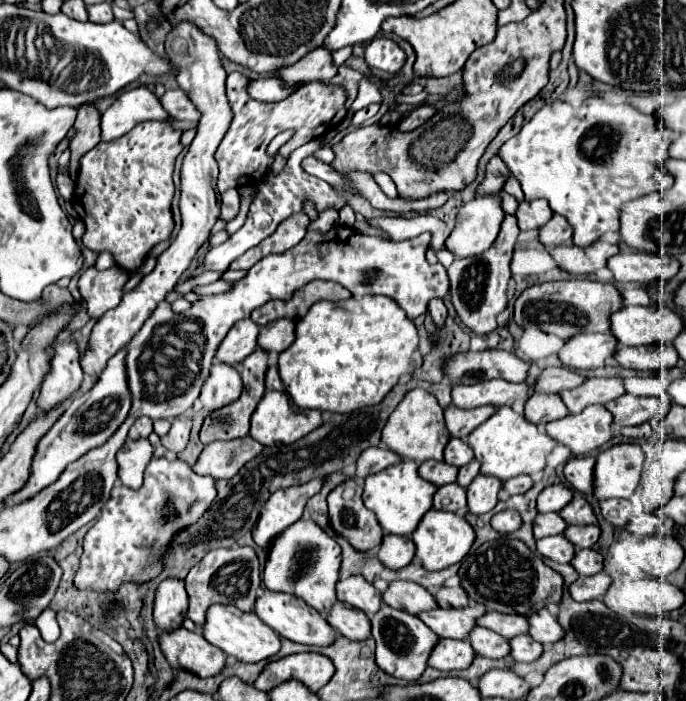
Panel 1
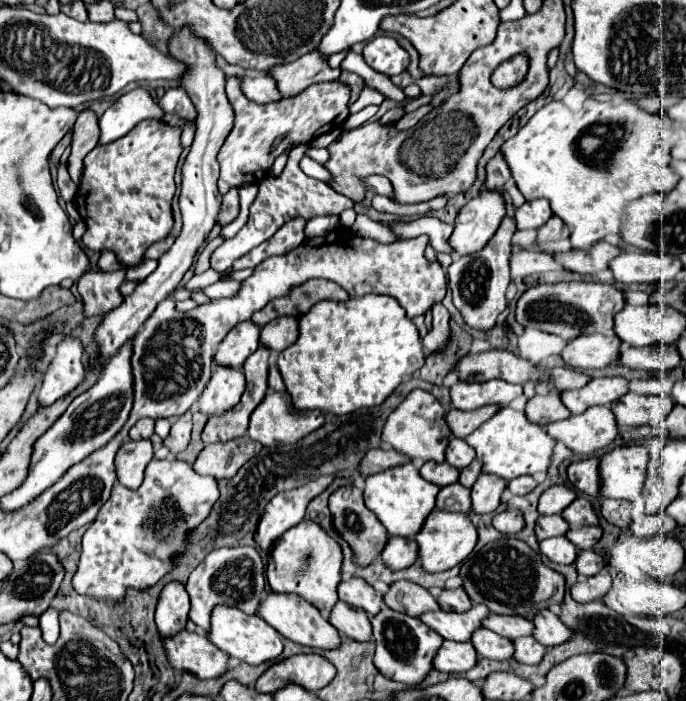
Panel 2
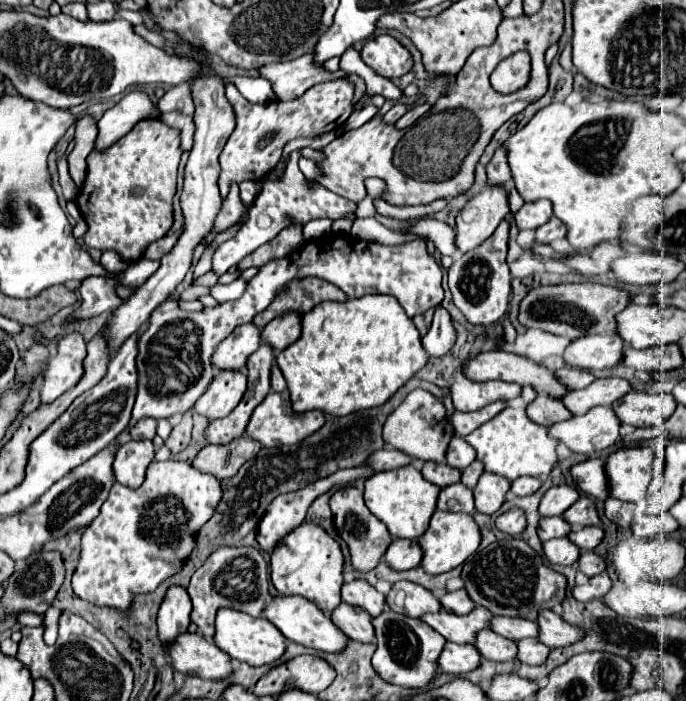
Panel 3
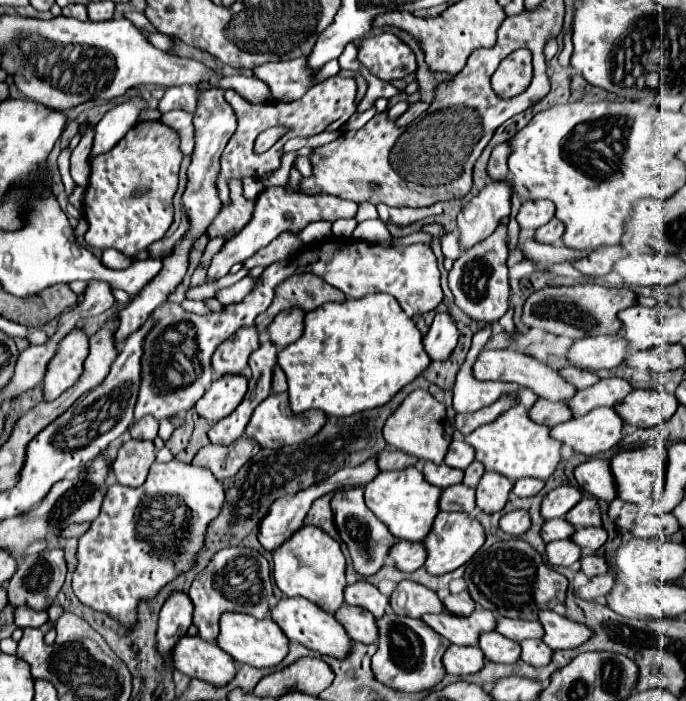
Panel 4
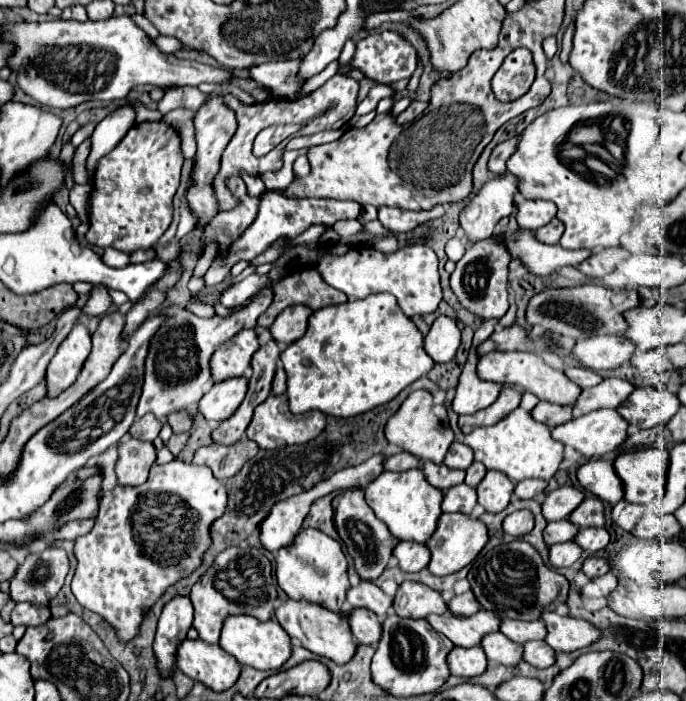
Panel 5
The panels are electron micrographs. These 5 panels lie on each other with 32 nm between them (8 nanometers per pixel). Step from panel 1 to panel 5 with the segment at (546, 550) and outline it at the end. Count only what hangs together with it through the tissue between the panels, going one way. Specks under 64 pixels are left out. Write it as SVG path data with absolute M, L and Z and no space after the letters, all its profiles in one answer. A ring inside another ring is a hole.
M568 542L568 544L552 544L552 546L548 546L548 554L550 554L550 564L554 568L574 566L582 558L582 550L574 542Z

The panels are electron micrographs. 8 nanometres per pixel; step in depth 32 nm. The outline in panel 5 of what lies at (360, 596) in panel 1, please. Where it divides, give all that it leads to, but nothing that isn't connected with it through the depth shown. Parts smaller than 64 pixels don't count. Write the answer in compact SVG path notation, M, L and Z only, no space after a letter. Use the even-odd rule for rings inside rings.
M362 580L358 586L348 588L346 600L350 606L372 610L380 618L384 618L392 606L392 598L386 596L376 584L372 584L368 580Z

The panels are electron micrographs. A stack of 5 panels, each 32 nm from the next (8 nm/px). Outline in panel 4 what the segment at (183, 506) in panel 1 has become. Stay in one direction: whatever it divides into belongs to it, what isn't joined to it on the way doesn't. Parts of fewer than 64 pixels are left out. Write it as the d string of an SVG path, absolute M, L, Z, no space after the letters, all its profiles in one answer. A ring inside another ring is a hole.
M154 462L148 478L140 488L126 488L120 484L110 486L100 516L90 524L88 532L78 542L78 566L72 576L72 590L80 602L94 610L106 612L120 620L126 628L136 622L136 606L140 598L152 598L164 584L194 564L196 552L204 544L204 530L208 522L220 514L224 502L222 482L206 468L186 462Z

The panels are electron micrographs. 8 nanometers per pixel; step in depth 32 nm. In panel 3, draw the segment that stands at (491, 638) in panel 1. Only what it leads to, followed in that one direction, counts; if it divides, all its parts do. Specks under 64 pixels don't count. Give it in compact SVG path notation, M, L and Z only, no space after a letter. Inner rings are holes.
M480 630L476 634L474 646L478 648L482 658L496 660L496 662L512 662L516 660L516 642L492 632L492 630Z

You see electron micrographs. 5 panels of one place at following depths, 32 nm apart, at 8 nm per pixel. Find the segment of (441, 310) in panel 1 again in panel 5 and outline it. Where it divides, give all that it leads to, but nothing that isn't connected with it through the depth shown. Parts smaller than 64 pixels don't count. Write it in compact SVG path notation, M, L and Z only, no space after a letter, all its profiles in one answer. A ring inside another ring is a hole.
M438 316L424 338L424 348L434 362L450 362L460 346L460 330L456 320Z

